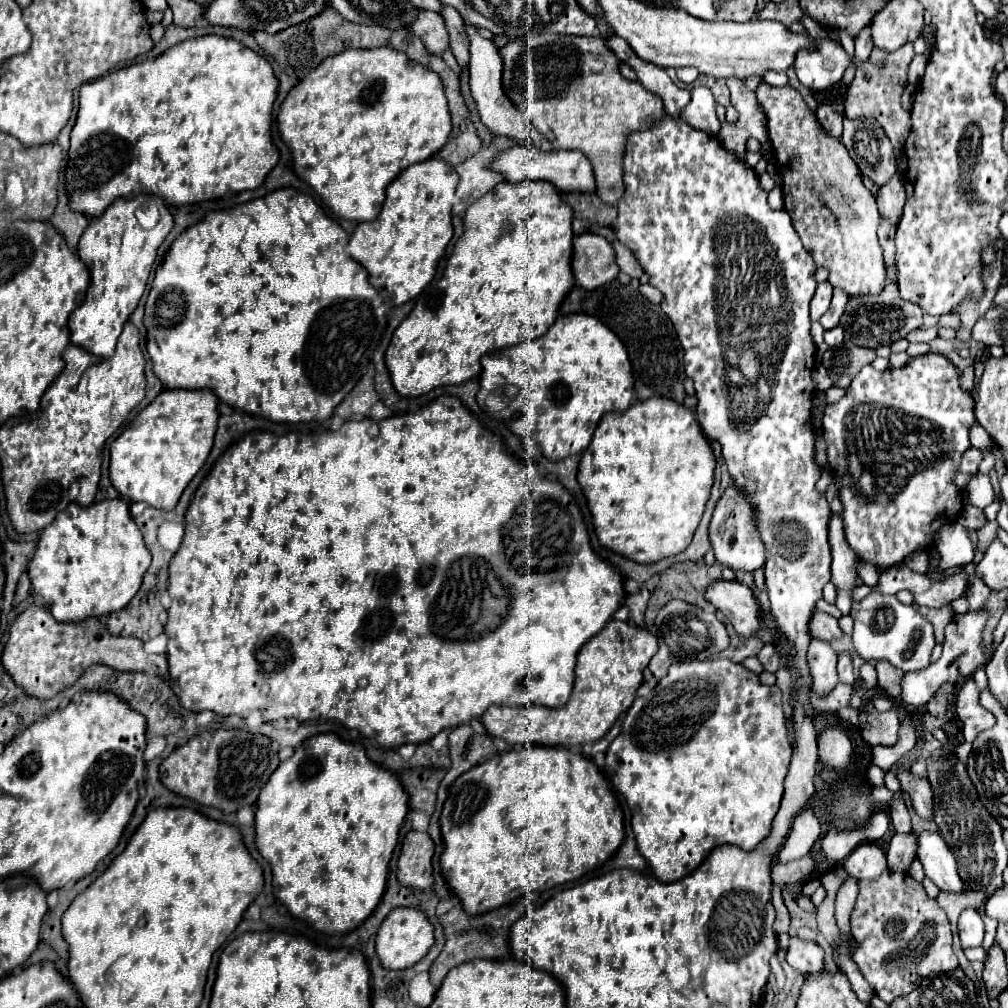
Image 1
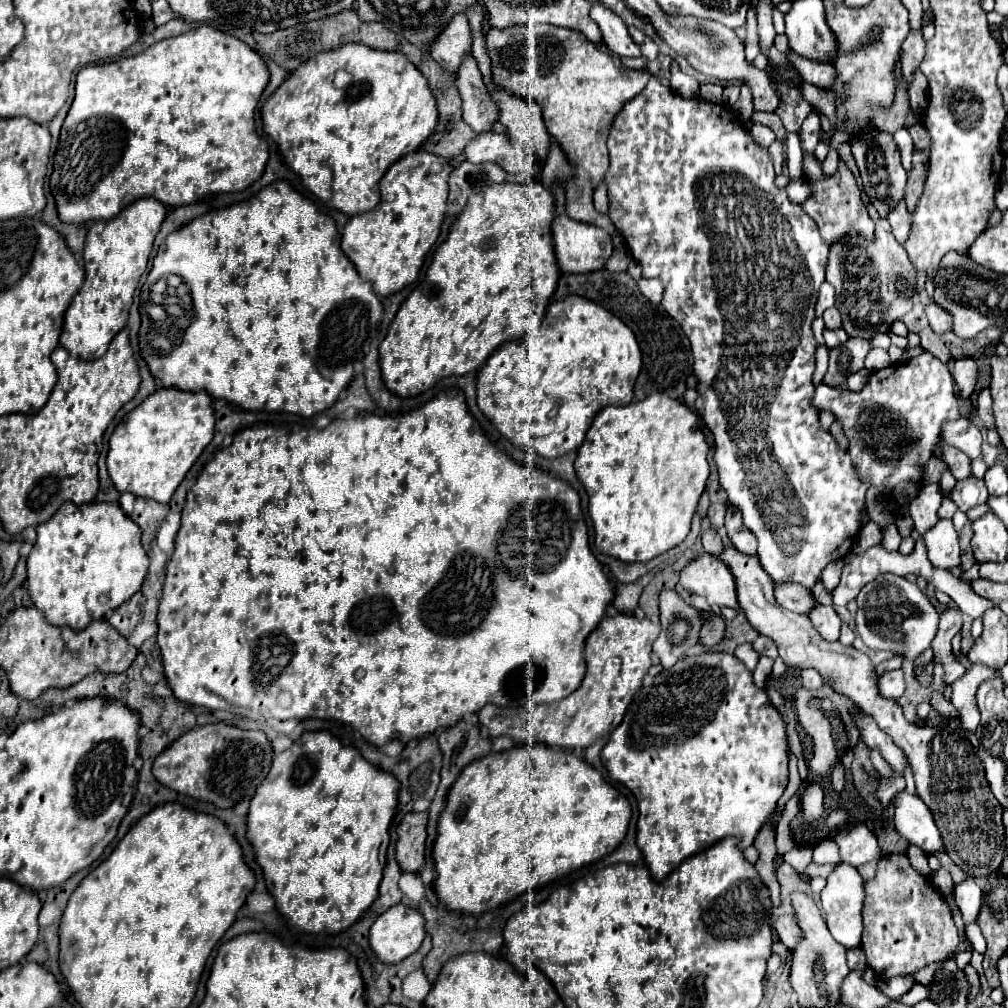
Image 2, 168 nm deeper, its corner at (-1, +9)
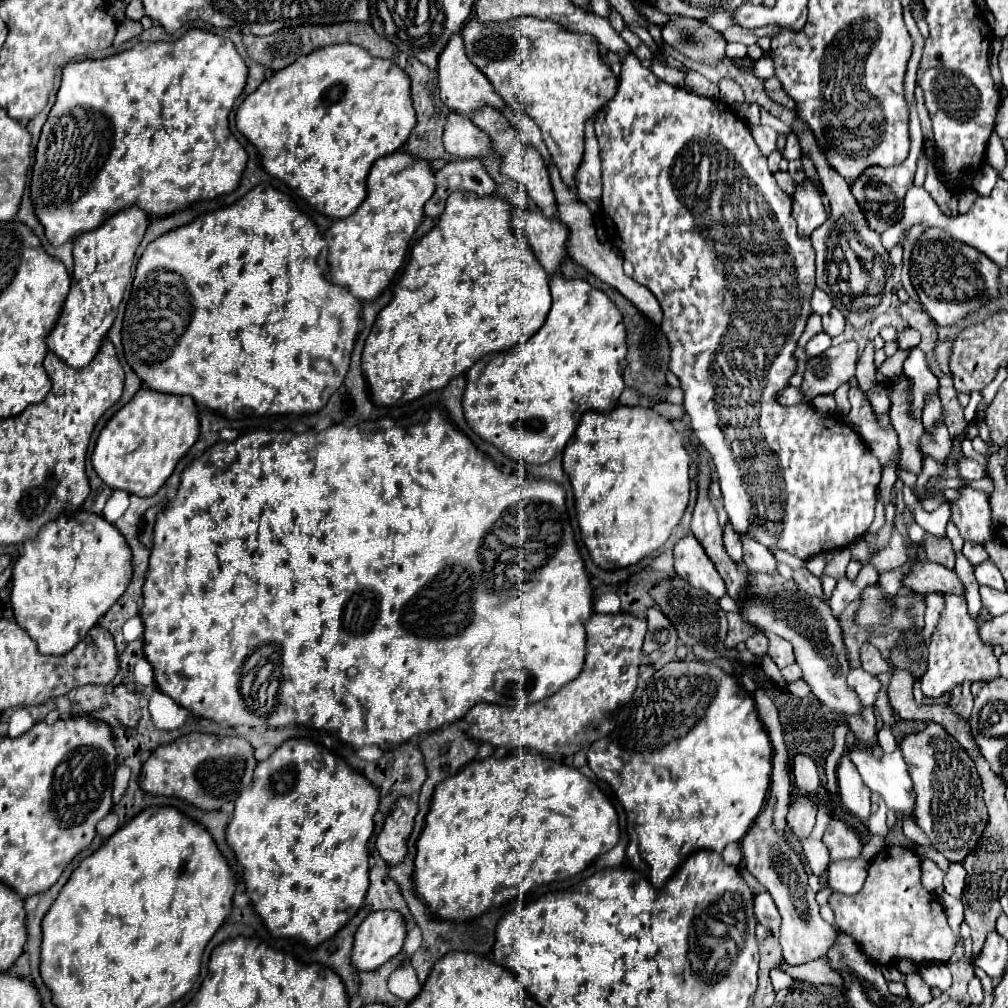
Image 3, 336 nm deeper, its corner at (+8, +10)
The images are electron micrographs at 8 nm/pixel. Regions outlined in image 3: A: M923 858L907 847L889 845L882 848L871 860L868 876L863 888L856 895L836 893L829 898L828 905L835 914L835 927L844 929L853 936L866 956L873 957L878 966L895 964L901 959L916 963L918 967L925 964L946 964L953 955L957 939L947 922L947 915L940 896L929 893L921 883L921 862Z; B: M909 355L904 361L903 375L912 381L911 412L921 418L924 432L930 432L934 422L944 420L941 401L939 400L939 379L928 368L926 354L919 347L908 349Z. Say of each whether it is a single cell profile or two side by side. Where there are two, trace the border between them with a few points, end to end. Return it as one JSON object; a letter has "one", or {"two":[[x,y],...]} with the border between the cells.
{"A":"one","B":{"two":[[937,393],[928,392],[923,397],[920,417]]}}

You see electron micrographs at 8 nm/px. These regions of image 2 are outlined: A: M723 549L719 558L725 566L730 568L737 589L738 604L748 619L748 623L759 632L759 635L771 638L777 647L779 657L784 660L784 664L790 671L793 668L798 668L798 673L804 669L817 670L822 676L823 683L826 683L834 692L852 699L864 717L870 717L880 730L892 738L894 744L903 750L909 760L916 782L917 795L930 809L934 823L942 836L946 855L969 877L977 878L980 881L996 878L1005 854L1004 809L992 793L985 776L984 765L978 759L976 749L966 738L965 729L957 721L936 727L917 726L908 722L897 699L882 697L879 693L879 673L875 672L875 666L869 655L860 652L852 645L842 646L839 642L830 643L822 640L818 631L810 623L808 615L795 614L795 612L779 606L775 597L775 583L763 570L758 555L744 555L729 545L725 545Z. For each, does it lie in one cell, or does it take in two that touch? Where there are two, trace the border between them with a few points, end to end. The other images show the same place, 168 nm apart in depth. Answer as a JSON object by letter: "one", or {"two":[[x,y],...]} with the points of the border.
{"A":"one"}

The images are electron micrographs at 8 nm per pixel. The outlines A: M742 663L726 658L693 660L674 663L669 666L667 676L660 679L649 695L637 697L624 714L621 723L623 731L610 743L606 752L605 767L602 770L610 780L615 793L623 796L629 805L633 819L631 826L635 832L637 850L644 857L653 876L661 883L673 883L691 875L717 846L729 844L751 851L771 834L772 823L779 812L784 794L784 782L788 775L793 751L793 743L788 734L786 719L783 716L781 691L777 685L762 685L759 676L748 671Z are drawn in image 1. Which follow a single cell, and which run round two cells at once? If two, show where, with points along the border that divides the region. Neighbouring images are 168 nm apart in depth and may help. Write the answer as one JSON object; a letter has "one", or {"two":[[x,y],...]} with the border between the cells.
{"A":"one"}

